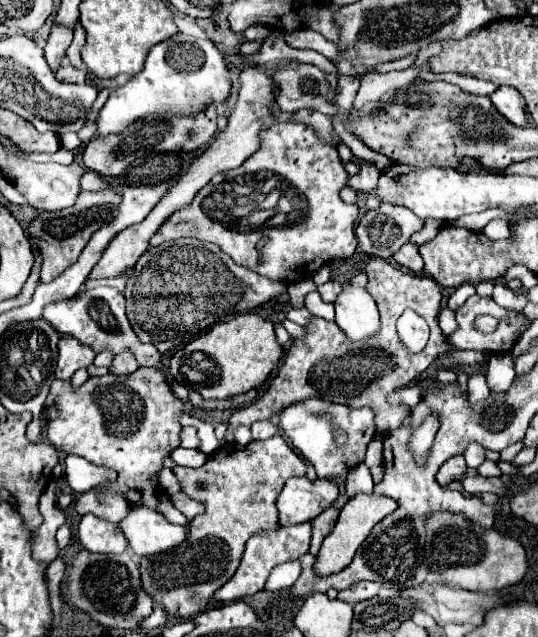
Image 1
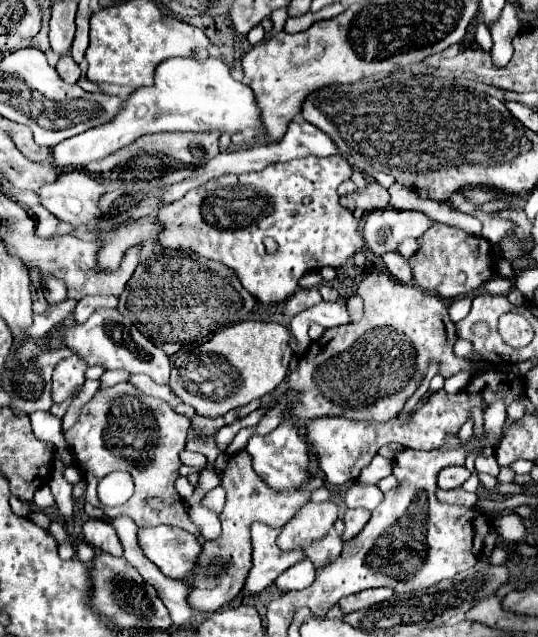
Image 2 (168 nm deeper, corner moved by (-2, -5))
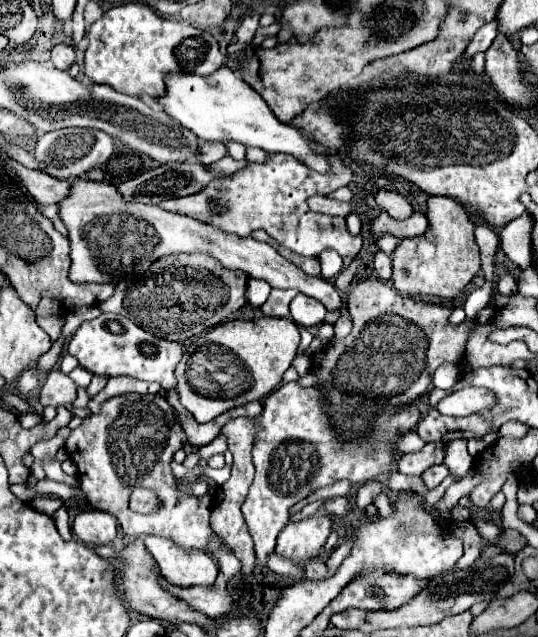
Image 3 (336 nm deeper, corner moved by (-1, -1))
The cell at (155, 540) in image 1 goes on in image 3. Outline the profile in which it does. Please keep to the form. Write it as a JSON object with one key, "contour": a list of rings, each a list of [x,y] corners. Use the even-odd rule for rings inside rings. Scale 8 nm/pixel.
{"contour":[[[146,536],[144,544],[148,552],[158,562],[160,574],[172,586],[190,588],[190,586],[210,586],[216,580],[218,566],[212,556],[202,550],[182,550],[172,540],[162,536]]]}

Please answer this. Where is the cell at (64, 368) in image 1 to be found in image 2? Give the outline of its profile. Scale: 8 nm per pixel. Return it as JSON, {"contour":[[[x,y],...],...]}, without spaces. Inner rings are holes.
{"contour":[[[75,352],[69,358],[61,360],[53,372],[53,392],[51,392],[53,402],[67,400],[77,390],[77,386],[85,382],[85,370],[87,370],[85,360],[79,360]]]}

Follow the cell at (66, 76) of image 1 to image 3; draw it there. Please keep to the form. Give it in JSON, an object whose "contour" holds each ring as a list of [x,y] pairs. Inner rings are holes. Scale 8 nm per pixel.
{"contour":[[[56,44],[52,48],[52,62],[60,70],[72,66],[74,64],[74,46],[70,46],[70,44]]]}

